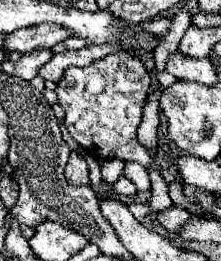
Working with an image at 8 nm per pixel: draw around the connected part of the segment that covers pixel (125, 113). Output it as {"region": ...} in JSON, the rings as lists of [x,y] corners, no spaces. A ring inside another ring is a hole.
{"region":[[[124,52],[100,58],[84,68],[66,68],[56,86],[58,102],[66,112],[64,128],[96,160],[134,160],[149,169],[155,163],[136,140],[136,130],[142,122],[150,84],[152,78],[146,66]]]}

